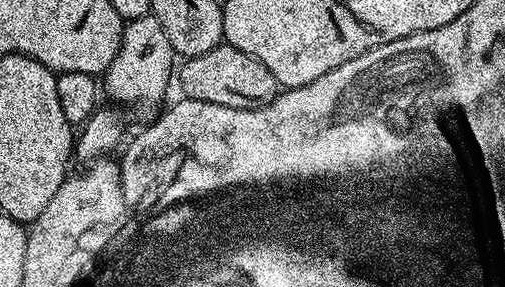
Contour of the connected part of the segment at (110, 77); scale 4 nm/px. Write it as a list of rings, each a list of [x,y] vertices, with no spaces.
[[[147,16],[128,22],[121,30],[121,42],[115,59],[103,74],[103,93],[118,106],[121,105],[157,105],[161,96],[169,89],[169,76],[174,76],[175,54],[171,39],[159,27],[159,19]]]

